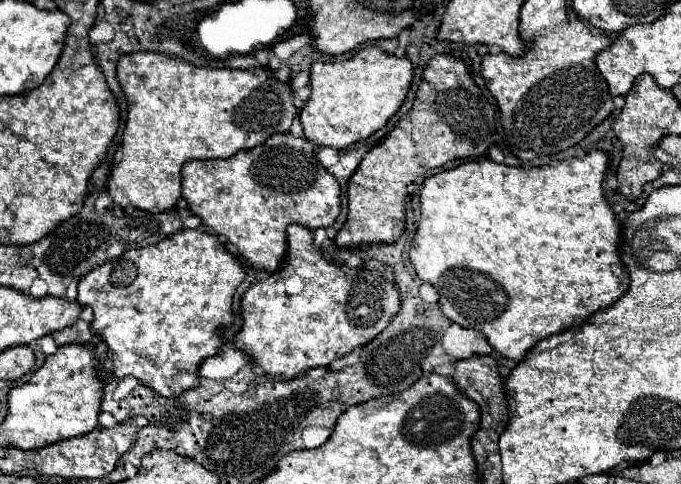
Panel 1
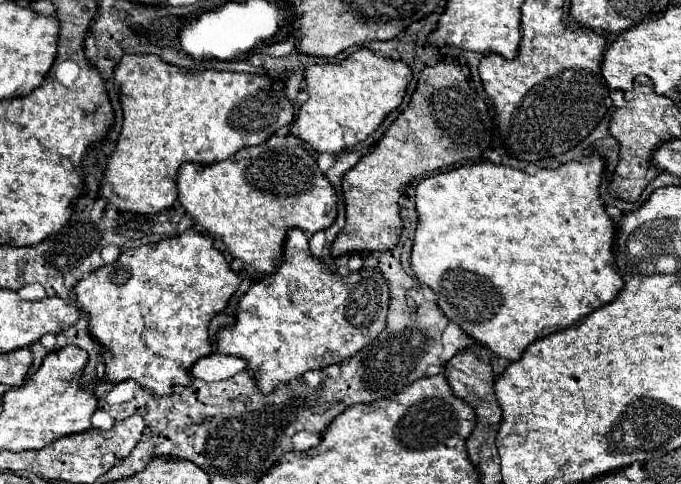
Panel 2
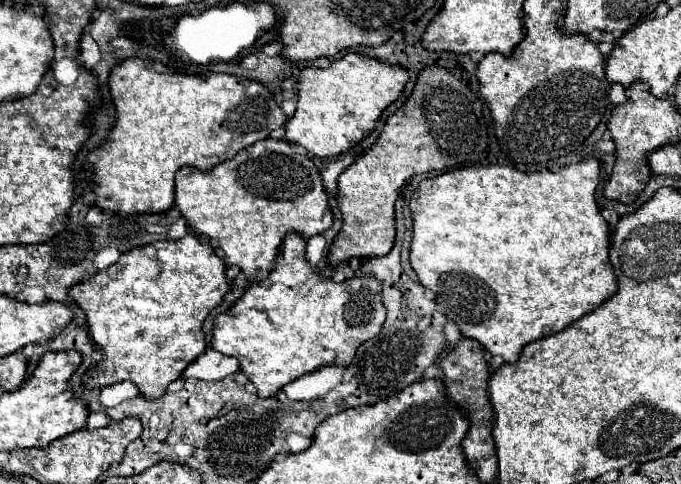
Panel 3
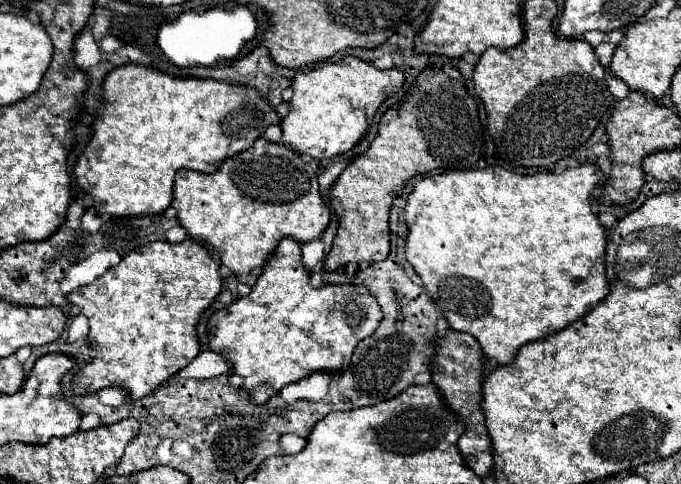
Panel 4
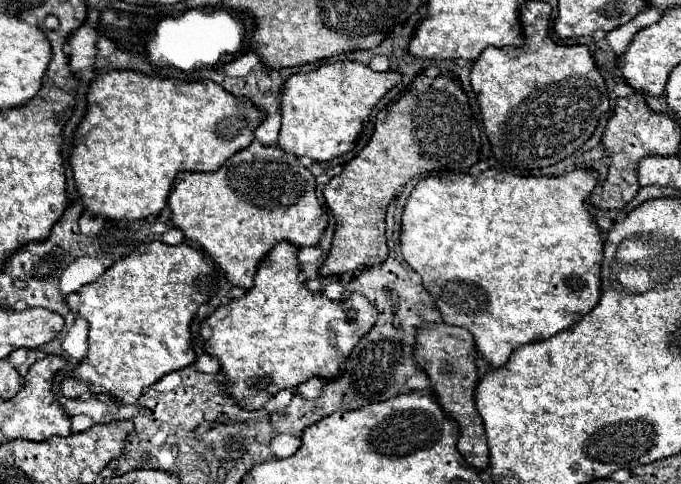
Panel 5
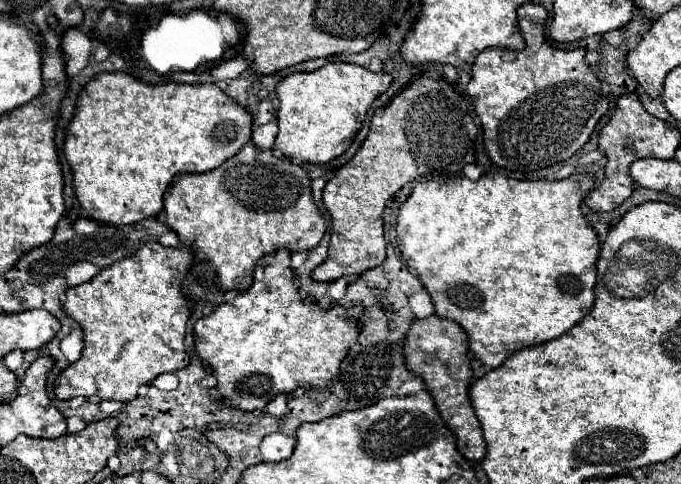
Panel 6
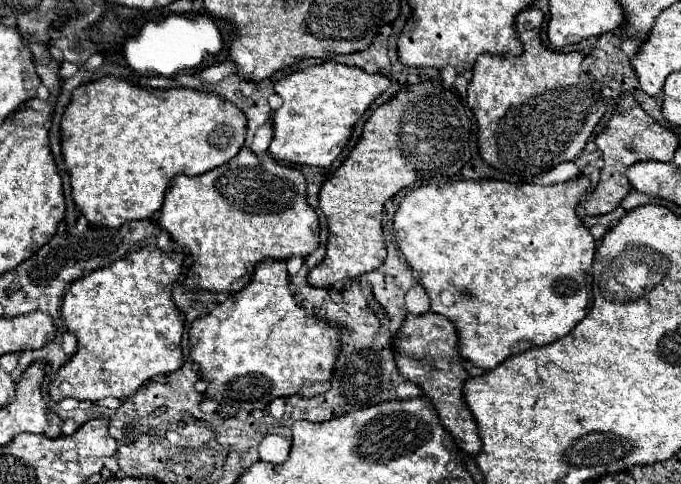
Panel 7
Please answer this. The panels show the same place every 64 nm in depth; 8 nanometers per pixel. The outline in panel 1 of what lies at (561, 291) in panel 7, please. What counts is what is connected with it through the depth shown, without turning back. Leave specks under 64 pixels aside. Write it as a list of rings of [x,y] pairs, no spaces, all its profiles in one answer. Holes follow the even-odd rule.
[[[594,150],[586,154],[584,158],[570,158],[562,160],[556,166],[538,166],[538,168],[518,168],[518,166],[506,166],[506,164],[496,164],[488,158],[474,160],[474,162],[464,162],[452,170],[438,172],[430,176],[424,186],[422,186],[422,216],[420,216],[420,226],[412,242],[410,250],[410,260],[416,268],[416,274],[420,280],[430,282],[438,292],[440,292],[440,306],[442,312],[456,324],[464,328],[474,328],[480,330],[490,346],[498,350],[504,358],[512,360],[524,360],[524,356],[536,346],[536,342],[560,334],[578,320],[586,320],[594,312],[608,308],[614,304],[618,298],[622,298],[628,290],[630,282],[627,272],[621,262],[618,250],[618,240],[620,240],[620,222],[610,208],[608,200],[604,198],[602,192],[602,180],[604,172],[608,166],[608,156],[602,150]]]

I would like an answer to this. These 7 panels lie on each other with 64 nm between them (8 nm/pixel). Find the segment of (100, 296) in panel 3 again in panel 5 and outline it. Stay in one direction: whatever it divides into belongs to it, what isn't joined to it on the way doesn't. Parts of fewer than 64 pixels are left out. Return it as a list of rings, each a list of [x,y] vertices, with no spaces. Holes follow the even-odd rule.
[[[150,242],[136,256],[118,260],[96,282],[86,284],[78,292],[68,294],[68,306],[90,322],[90,332],[88,354],[62,382],[62,394],[68,398],[78,398],[84,392],[112,394],[122,404],[134,404],[142,396],[144,388],[152,386],[162,376],[174,370],[190,366],[196,360],[190,336],[190,322],[194,320],[198,306],[208,302],[216,294],[216,288],[210,288],[206,292],[198,288],[198,280],[202,276],[212,278],[214,264],[204,258],[204,252],[200,248],[194,248],[186,242],[176,246],[168,246],[164,242]]]

